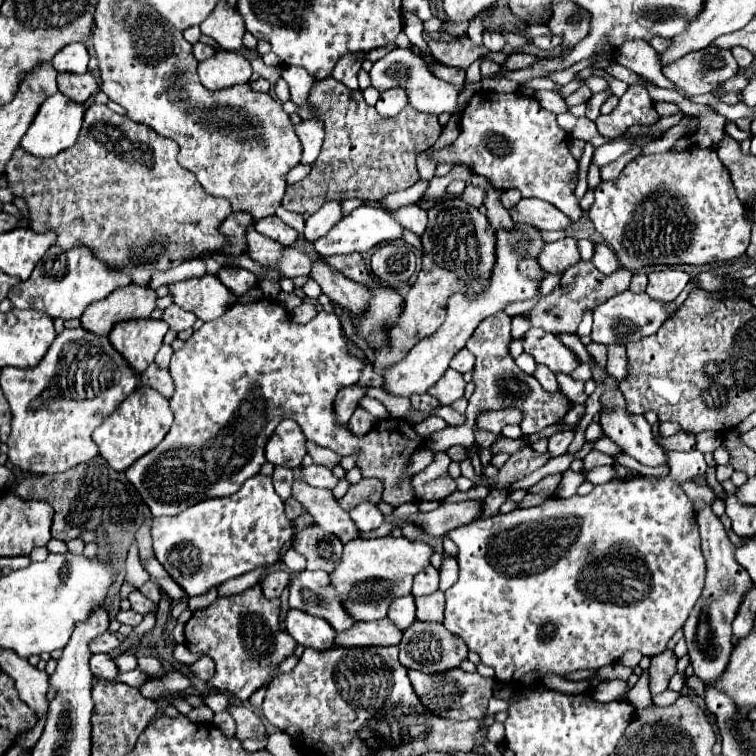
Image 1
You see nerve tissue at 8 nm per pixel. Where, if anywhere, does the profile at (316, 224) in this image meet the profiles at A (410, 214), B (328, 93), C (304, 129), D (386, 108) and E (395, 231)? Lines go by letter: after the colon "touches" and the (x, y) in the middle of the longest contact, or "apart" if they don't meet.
A: apart
B: touches (324, 202)
C: apart
D: apart
E: touches (329, 230)

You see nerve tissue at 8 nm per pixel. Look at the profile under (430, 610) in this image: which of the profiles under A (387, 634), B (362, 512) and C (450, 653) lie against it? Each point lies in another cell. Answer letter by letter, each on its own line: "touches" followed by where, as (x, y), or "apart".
A: apart
B: apart
C: touches (428, 620)

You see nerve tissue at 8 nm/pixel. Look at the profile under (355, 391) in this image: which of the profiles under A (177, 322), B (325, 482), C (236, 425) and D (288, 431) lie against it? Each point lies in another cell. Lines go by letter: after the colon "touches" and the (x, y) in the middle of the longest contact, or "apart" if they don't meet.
A: apart
B: apart
C: touches (333, 409)
D: apart

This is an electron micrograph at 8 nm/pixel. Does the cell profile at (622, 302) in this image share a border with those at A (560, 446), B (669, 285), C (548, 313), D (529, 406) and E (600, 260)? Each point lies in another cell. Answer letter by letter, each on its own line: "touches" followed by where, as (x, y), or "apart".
A: apart
B: touches (653, 298)
C: touches (610, 298)
D: apart
E: apart

